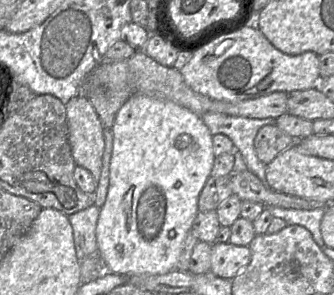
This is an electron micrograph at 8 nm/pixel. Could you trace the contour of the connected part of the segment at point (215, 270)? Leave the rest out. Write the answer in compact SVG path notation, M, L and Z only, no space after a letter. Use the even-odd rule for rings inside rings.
M217 242L212 244L210 272L217 277L233 279L248 266L250 261L249 246Z

